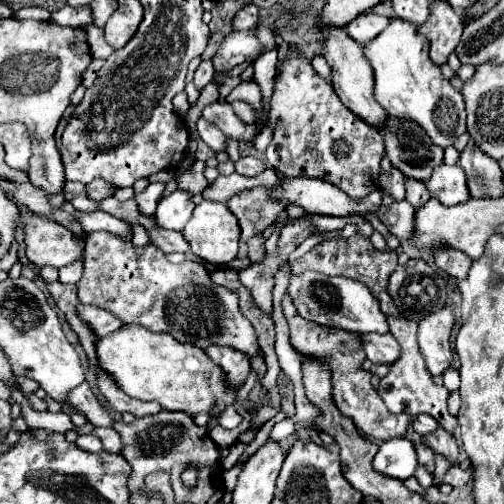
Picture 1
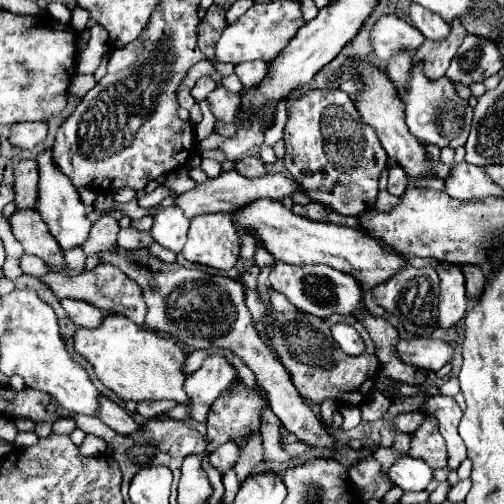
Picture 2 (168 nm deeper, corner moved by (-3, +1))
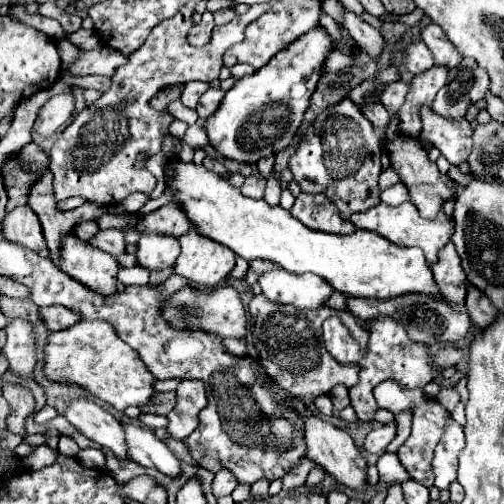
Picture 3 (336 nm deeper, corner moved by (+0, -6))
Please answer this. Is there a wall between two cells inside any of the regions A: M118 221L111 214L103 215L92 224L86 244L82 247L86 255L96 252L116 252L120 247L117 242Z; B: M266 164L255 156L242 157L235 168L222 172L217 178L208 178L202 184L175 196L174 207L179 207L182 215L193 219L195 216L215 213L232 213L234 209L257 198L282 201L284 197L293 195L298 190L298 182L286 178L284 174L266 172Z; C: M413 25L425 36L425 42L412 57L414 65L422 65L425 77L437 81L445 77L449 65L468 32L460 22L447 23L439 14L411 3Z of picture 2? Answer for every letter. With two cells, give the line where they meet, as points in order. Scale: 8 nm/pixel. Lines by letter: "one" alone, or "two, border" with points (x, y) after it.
A: one
B: two, border (233, 169), (248, 178), (256, 178), (267, 173)
C: two, border (450, 24), (449, 35), (445, 39), (425, 39)

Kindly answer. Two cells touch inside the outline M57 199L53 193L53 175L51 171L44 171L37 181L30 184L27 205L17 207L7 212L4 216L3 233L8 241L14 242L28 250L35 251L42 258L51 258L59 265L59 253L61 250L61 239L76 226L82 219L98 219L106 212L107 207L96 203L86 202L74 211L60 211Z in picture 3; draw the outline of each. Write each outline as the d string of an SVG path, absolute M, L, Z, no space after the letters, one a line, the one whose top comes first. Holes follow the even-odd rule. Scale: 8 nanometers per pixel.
M44 171L37 181L30 184L27 207L38 217L51 259L59 265L61 239L82 219L98 219L107 207L86 202L74 211L60 211L53 193L53 175Z
M27 205L7 212L4 216L3 233L8 241L27 247L42 258L51 258L40 221Z

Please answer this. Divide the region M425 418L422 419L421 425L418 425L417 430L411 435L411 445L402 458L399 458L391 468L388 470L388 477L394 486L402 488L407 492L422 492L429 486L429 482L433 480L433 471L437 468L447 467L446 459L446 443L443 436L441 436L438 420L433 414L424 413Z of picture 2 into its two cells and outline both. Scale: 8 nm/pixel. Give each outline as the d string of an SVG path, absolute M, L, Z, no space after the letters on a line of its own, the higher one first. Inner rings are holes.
M424 413L421 425L411 435L411 445L406 453L411 458L423 460L431 470L447 467L446 443L441 436L438 420L433 414Z
M403 455L388 470L388 477L394 486L407 492L422 492L433 480L433 471L423 460Z

